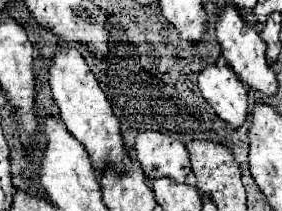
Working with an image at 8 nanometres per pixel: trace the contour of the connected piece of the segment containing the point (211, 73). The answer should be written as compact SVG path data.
M207 64L197 78L203 98L211 104L221 120L231 126L241 126L247 116L247 88L239 82L229 64Z

